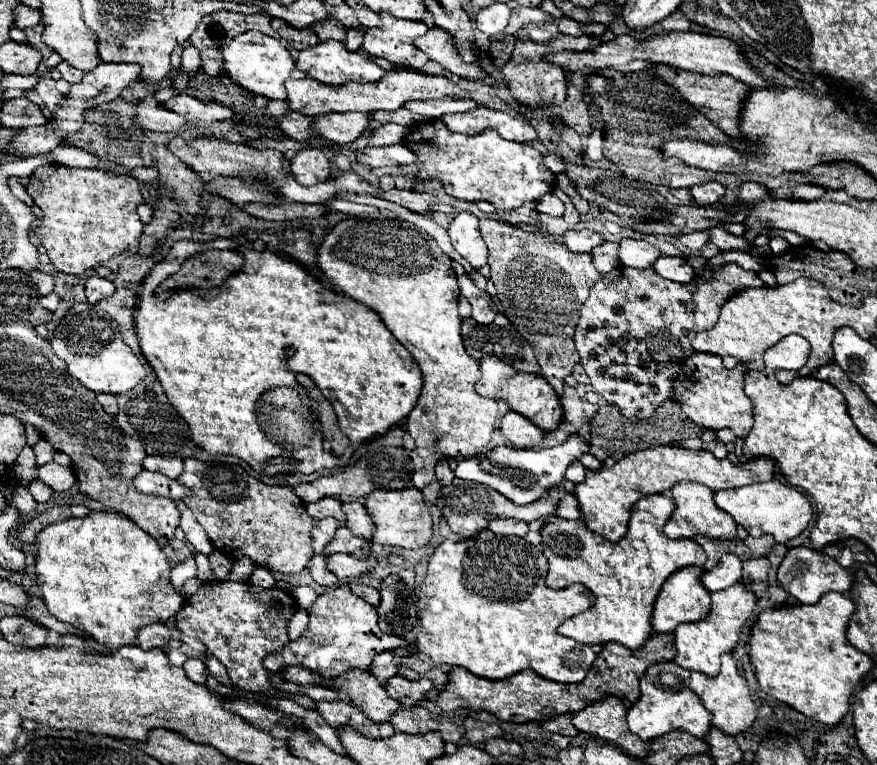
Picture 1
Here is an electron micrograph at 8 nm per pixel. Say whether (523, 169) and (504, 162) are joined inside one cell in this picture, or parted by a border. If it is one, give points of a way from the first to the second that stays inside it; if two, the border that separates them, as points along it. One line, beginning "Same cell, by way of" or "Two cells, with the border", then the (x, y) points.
Same cell, by way of (514, 166)

